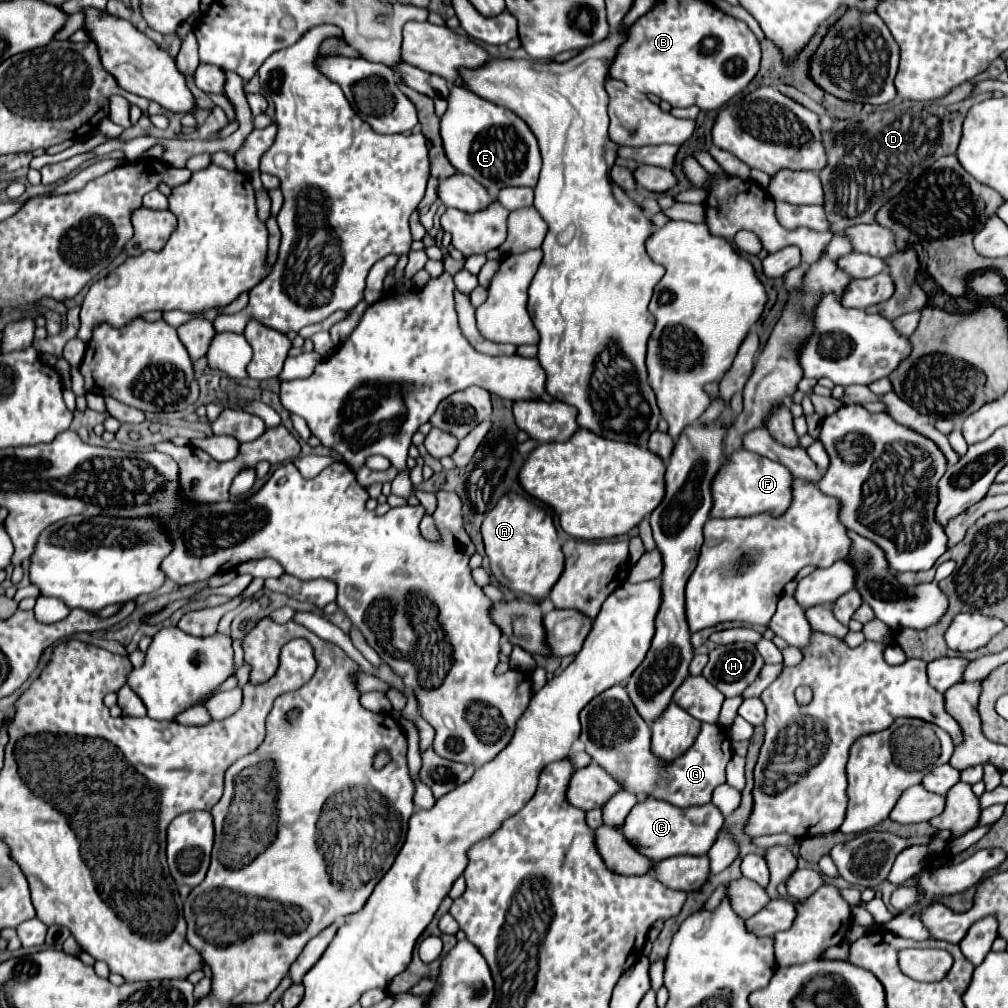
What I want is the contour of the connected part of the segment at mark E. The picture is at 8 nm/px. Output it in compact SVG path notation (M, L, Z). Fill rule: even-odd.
M453 87L447 103L447 111L441 117L441 139L447 159L459 173L471 175L491 195L509 185L535 187L533 181L539 177L541 155L535 135L521 117L463 87Z

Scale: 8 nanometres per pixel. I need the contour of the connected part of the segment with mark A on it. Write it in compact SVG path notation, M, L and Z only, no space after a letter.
M509 493L487 513L481 535L497 581L511 591L533 597L537 603L545 601L563 573L563 553L553 515L541 505L519 497L517 493Z

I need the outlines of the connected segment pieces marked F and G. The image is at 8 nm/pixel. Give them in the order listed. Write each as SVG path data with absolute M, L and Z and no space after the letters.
M737 449L729 457L725 457L721 469L713 477L711 495L711 517L749 517L763 511L779 515L791 501L791 473L781 463L745 449Z
M615 685L595 701L589 701L581 711L581 727L579 739L585 743L591 761L603 767L623 791L633 795L663 799L677 807L693 807L709 803L713 789L726 781L731 741L725 731L723 735L717 725L703 723L695 743L681 757L665 763L651 751L651 729L633 707L623 685Z

